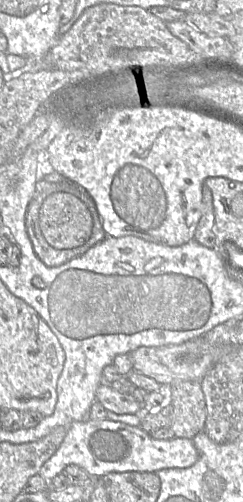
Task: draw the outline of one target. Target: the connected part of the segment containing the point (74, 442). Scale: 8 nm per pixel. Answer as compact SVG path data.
M110 420L72 422L56 452L42 465L39 475L50 482L68 465L77 465L92 477L107 473L153 472L168 468L188 468L196 463L199 454L192 439L174 437L153 439L140 427Z

